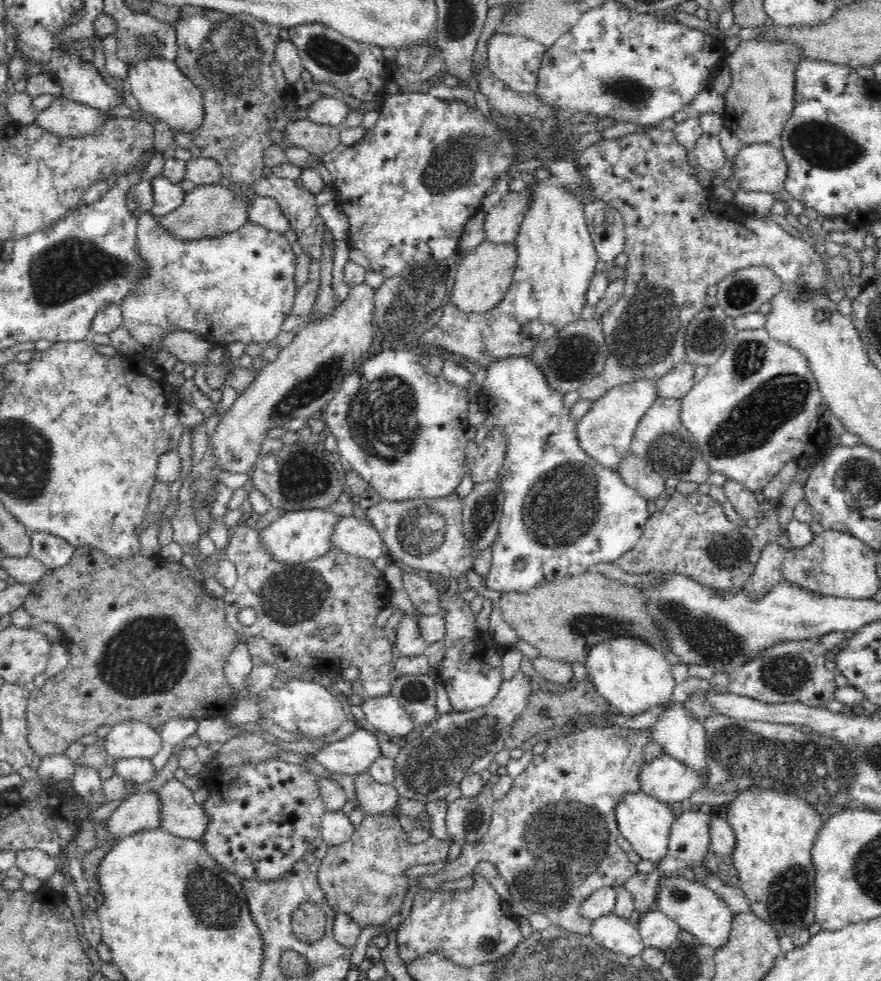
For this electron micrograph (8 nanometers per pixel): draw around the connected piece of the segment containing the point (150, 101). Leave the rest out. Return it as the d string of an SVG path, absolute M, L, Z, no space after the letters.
M150 55L145 62L130 68L130 87L132 95L140 103L144 114L154 114L158 121L168 124L173 133L200 132L207 121L204 97L198 88L178 69L170 58Z

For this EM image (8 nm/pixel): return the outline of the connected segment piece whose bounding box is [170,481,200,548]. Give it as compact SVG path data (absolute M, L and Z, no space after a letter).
M187 481L181 485L179 494L179 507L174 512L172 519L172 528L174 528L174 543L182 548L186 544L197 545L199 542L200 527L194 517L194 508L192 506L191 483Z

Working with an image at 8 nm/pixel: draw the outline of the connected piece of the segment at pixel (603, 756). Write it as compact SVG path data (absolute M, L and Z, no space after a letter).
M603 723L601 726L588 726L588 728L577 729L573 734L549 739L547 741L548 746L546 750L540 755L533 755L528 766L514 779L510 792L508 792L504 798L494 803L490 827L488 833L481 838L482 842L480 842L480 845L473 846L470 843L464 843L461 848L461 854L455 861L452 861L447 866L446 871L438 873L435 877L418 878L418 884L416 885L418 890L436 889L441 883L466 878L466 876L470 876L477 862L486 860L486 862L491 862L497 868L499 875L508 884L511 900L519 901L521 907L529 911L545 914L552 921L552 925L560 925L562 928L567 928L570 932L583 933L584 936L590 935L593 920L584 919L578 915L578 910L580 910L582 902L598 889L623 885L631 876L634 876L634 874L638 872L636 869L637 864L632 863L632 861L628 859L627 853L622 851L616 842L616 838L618 838L621 833L615 814L616 807L619 806L622 796L628 793L634 794L640 792L640 783L637 782L637 776L638 772L640 772L640 768L642 768L642 764L645 763L643 748L646 743L652 741L652 733L653 730L651 730L651 727L647 730L642 730L642 733L640 733L638 729L626 729L618 725Z

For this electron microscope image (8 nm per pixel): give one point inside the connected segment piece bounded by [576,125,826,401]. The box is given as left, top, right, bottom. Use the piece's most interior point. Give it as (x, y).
(679, 241)

